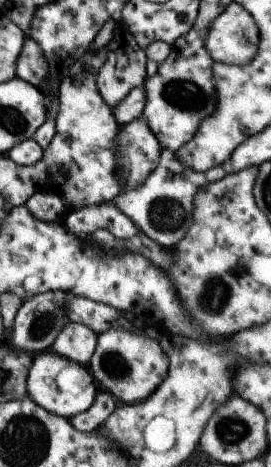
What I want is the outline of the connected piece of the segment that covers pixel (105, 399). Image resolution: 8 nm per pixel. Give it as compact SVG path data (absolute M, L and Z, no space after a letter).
M98 390L92 405L86 411L70 417L68 421L76 431L84 433L97 431L114 409L116 409L116 403L114 403L112 395L106 391Z

